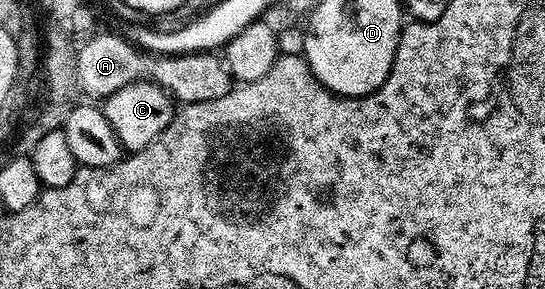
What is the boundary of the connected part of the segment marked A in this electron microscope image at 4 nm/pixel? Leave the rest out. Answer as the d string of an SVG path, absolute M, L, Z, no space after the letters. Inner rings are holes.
M104 33L105 35L94 34L88 41L82 42L81 49L76 52L77 57L77 86L82 92L90 95L90 100L104 101L111 93L123 89L132 83L142 81L152 81L158 87L164 89L178 104L198 103L199 101L215 101L233 90L235 80L229 74L228 67L225 66L224 58L217 53L194 53L162 55L148 54L138 50L127 40L122 39L119 34Z

